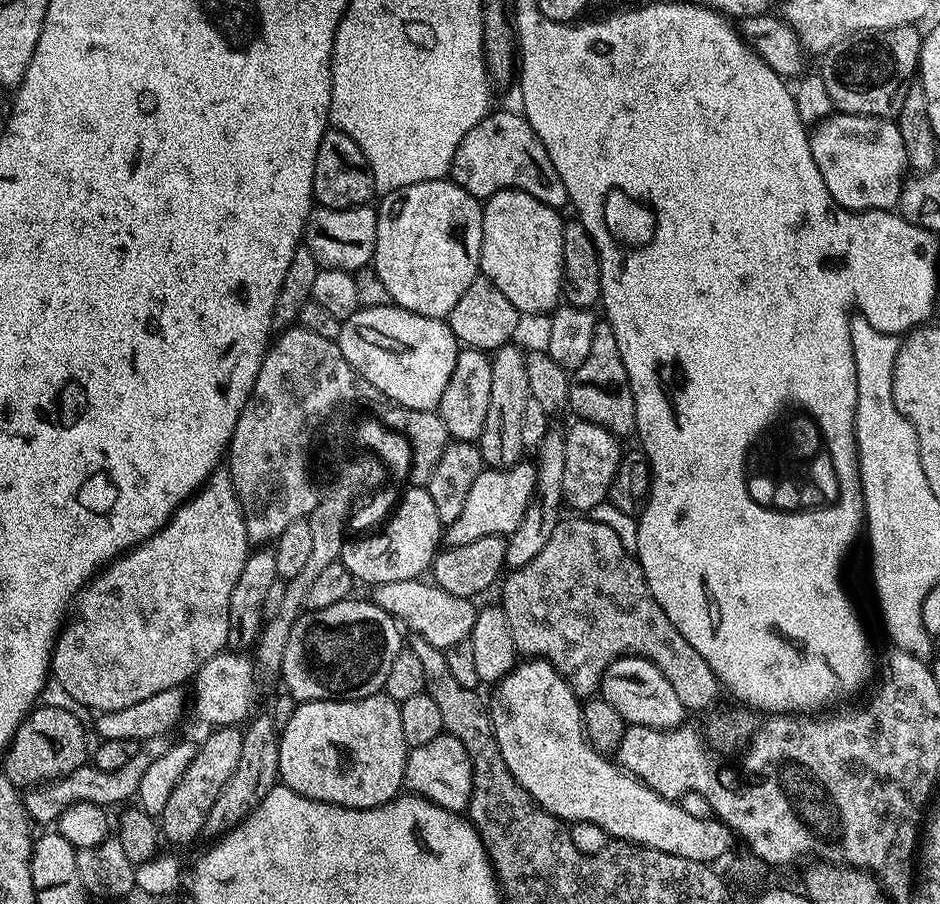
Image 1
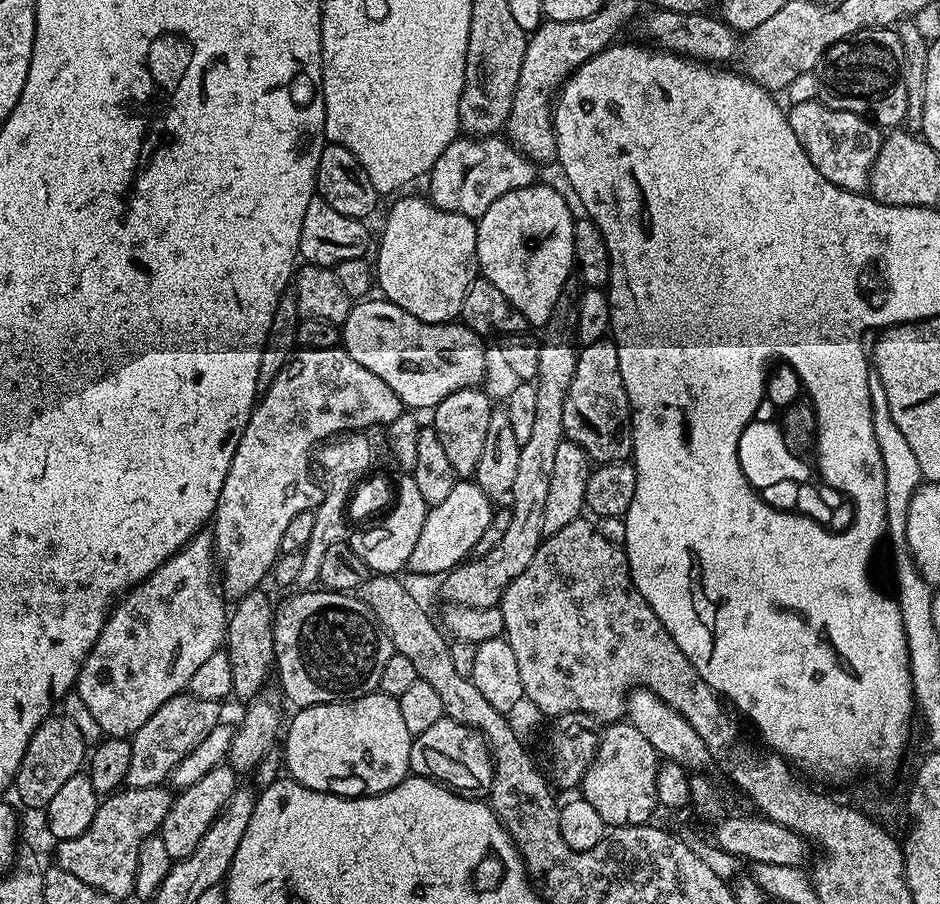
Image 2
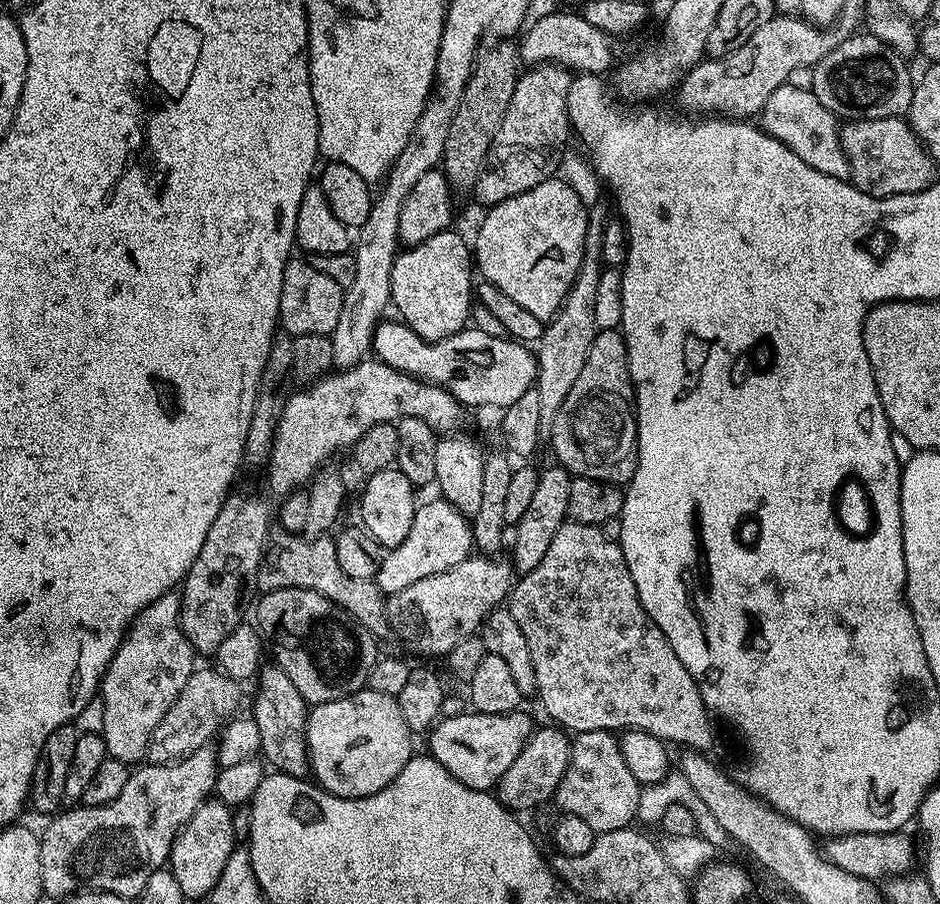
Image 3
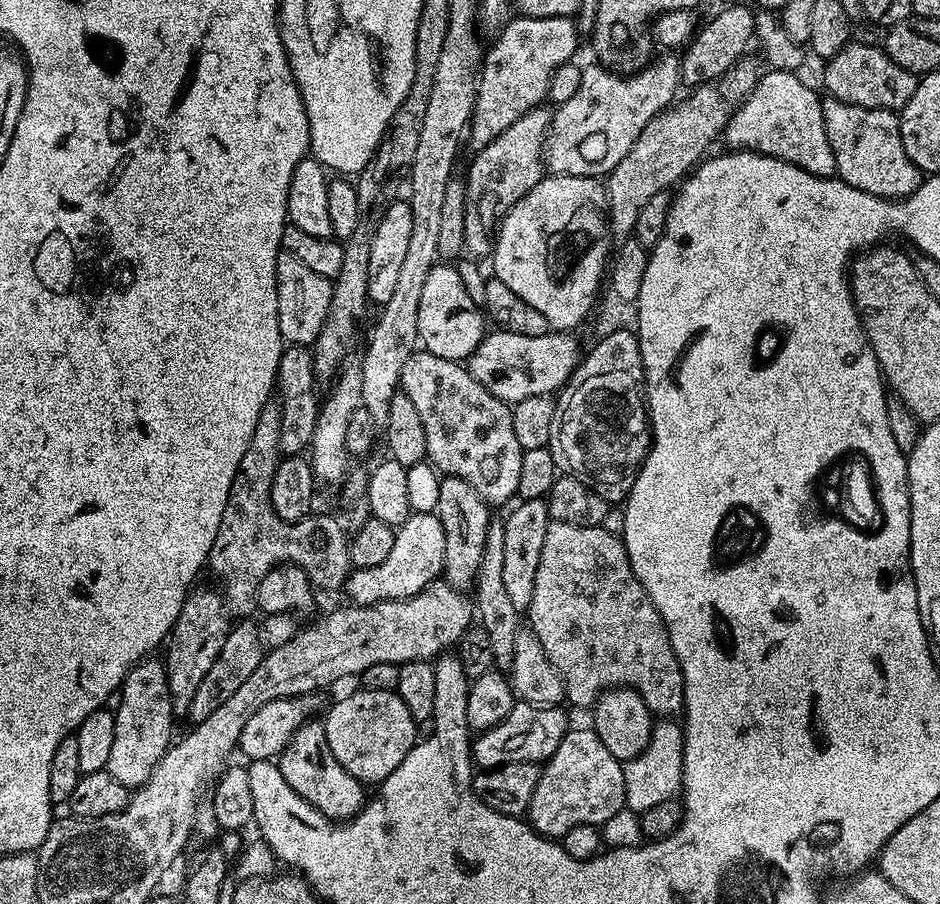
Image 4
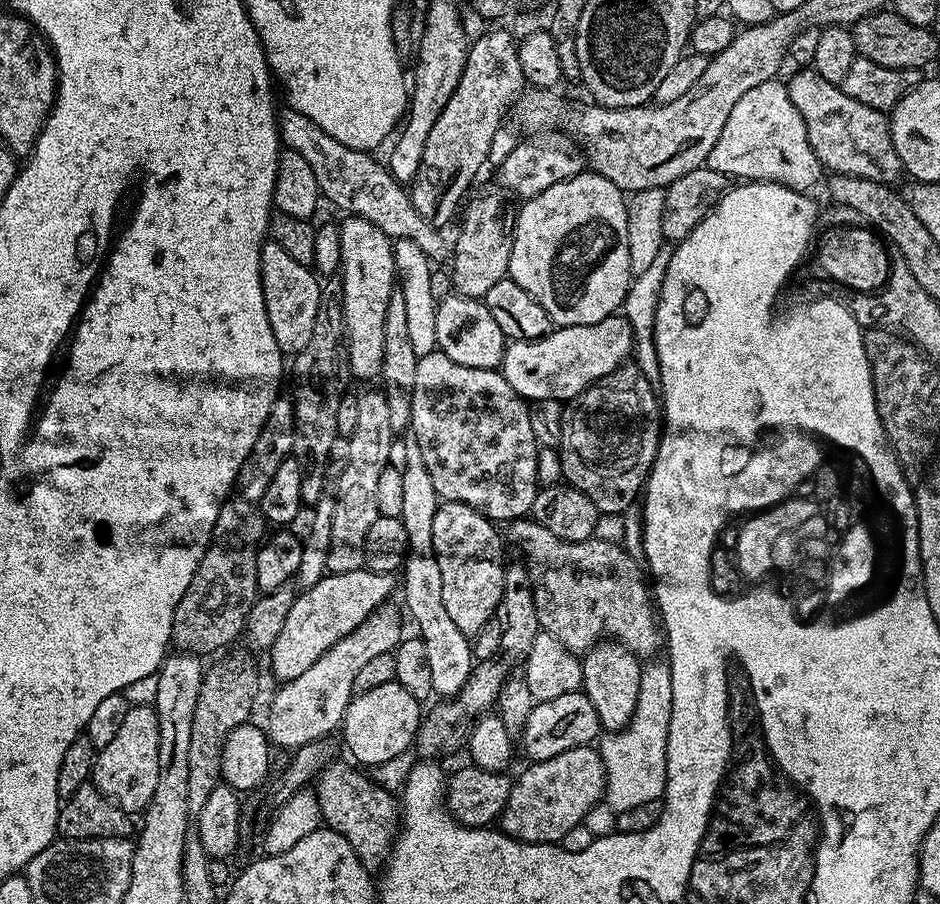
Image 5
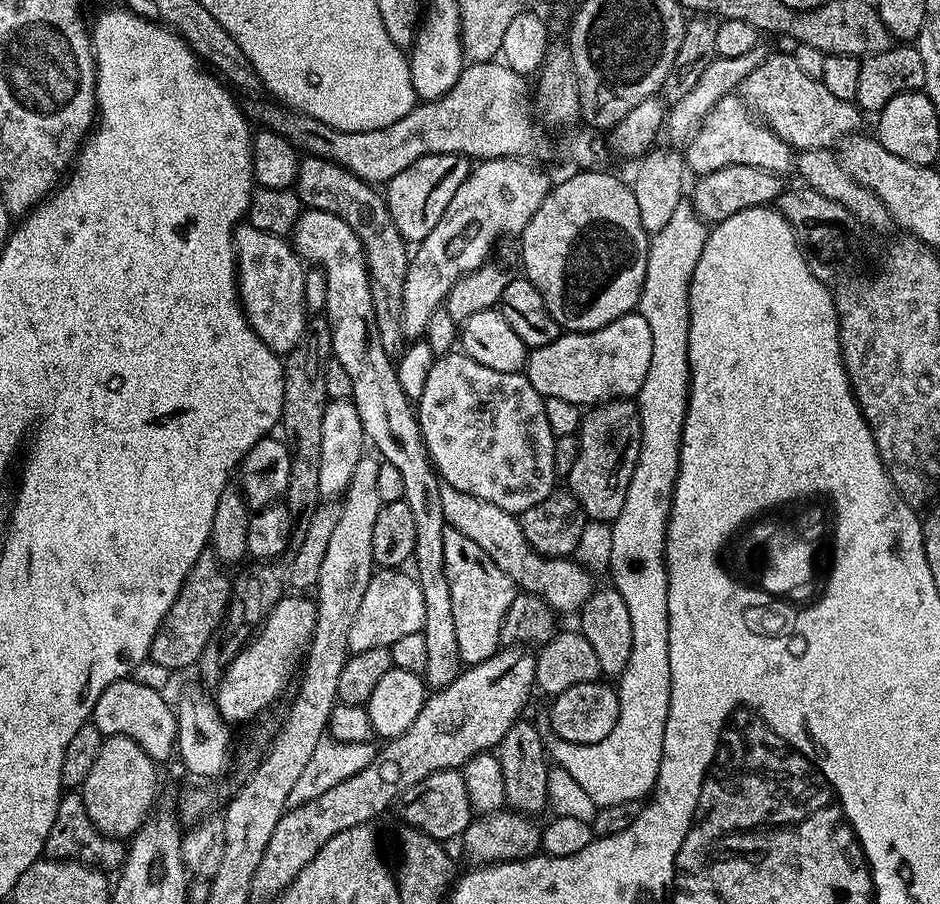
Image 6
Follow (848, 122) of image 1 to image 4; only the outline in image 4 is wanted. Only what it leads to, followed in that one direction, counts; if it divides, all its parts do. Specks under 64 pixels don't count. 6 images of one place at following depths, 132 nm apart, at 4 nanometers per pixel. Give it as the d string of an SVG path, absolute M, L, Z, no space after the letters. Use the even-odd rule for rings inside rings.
M765 71L754 90L733 112L723 130L723 139L728 139L729 149L760 152L804 168L815 176L835 177L834 150L830 150L830 138L826 138L821 93L807 88L800 78L795 72Z

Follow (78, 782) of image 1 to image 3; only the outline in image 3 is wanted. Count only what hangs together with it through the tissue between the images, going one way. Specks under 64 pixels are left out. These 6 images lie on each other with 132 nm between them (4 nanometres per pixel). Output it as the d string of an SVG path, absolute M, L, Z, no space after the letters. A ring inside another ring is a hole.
M197 667L193 671L192 677L186 682L186 686L182 686L178 698L174 698L174 706L170 706L170 710L166 710L166 718L162 718L162 722L158 726L154 726L154 734L150 734L147 763L175 764L178 760L184 760L190 754L197 752L198 749L205 747L209 743L208 739L212 735L213 739L223 729L224 725L237 715L236 707L240 704L241 685L220 671L219 667L211 667Z

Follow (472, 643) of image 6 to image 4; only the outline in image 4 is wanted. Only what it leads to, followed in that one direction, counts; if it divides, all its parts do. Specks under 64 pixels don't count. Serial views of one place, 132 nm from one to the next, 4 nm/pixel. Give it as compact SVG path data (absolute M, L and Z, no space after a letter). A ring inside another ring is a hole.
M445 475L438 490L438 506L435 515L442 522L442 534L446 534L446 558L443 579L461 590L473 587L478 566L482 566L482 550L486 546L486 530L490 519L489 505L474 488L462 482L462 478Z

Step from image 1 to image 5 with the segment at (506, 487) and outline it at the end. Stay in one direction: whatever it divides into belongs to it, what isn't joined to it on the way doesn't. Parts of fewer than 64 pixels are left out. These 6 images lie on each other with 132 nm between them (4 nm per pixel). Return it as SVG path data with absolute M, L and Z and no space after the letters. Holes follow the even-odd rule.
M362 567L350 572L326 574L314 586L301 591L290 606L290 614L286 614L282 634L278 634L270 649L272 672L277 681L287 682L298 678L298 674L306 674L326 650L360 626L378 606L389 603L395 588L397 591L398 580L393 573L371 572Z

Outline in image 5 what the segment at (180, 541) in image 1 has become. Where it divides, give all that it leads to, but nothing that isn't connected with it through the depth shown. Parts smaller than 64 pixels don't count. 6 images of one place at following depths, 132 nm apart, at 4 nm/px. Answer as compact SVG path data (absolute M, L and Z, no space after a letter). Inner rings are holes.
M147 704L129 707L122 726L118 726L118 734L109 745L97 751L91 783L122 810L129 814L143 813L158 787L158 718L155 707Z

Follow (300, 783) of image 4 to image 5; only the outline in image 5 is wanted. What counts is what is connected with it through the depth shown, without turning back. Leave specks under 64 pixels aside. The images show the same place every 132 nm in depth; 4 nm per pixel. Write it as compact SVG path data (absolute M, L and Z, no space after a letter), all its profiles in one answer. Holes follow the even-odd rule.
M333 762L315 778L314 791L320 807L320 819L350 842L358 862L362 862L369 874L376 874L388 863L392 846L396 843L402 808L397 797L395 800L383 783L375 779L372 781L360 773L363 771L359 767L348 764Z

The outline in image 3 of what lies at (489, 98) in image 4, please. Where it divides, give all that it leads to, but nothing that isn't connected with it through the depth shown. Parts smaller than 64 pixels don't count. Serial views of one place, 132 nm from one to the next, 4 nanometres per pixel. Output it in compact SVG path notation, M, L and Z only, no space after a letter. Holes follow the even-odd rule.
M552 12L549 16L538 17L530 24L527 25L528 33L526 28L518 40L519 58L525 65L551 62L567 66L576 74L604 74L608 67L613 67L612 59L616 56L612 49L613 37L598 30L598 26L590 26L583 14L576 13L575 16L572 12Z

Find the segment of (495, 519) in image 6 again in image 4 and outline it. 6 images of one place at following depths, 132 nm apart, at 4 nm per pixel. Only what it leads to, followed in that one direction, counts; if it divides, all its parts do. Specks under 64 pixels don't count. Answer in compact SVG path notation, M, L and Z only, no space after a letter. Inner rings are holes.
M549 519L546 526L546 539L542 541L542 562L540 563L540 574L538 577L538 595L530 602L526 609L526 620L530 623L530 631L542 642L542 650L546 650L546 658L554 666L554 670L562 678L564 683L564 695L567 703L577 704L578 707L587 709L595 705L596 699L610 688L632 688L646 702L646 706L652 713L660 718L676 718L684 711L684 679L678 658L674 654L674 646L670 642L670 634L646 590L638 582L634 570L630 566L630 558L626 554L626 546L623 539L608 533L604 527L594 526L570 526L570 522L558 522Z

